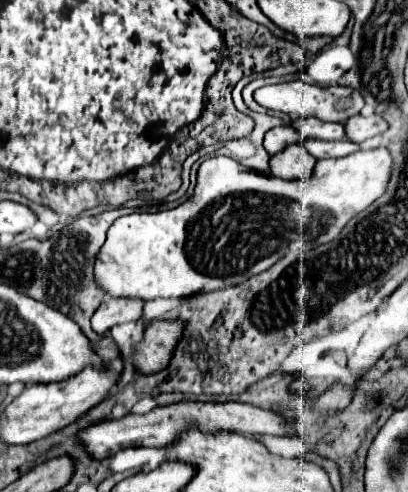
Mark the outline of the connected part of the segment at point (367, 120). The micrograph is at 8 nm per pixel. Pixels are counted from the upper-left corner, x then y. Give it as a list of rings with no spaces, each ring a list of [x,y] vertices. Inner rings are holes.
[[[354,115],[346,121],[346,137],[354,143],[362,143],[370,137],[376,137],[388,129],[388,123],[380,115]]]

